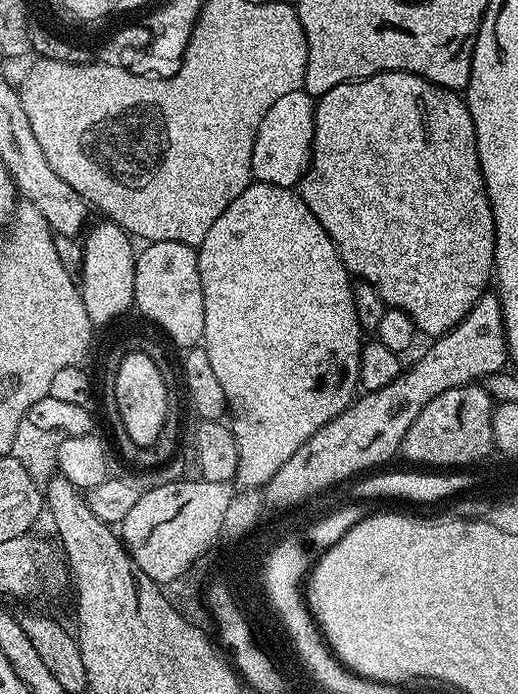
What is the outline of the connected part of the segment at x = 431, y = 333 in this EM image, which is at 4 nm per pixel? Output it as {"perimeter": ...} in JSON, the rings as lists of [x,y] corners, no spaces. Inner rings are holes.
{"perimeter":[[[375,72],[373,76],[368,76],[365,80],[350,80],[347,84],[339,84],[338,86],[334,86],[334,90],[322,94],[315,101],[315,132],[312,140],[311,159],[308,162],[307,171],[303,179],[298,184],[298,191],[306,202],[306,206],[310,206],[314,218],[318,218],[318,222],[322,222],[322,230],[326,230],[326,234],[330,234],[330,238],[342,258],[344,269],[355,277],[356,280],[365,280],[370,286],[374,286],[374,290],[378,290],[378,294],[382,294],[384,303],[388,308],[397,308],[407,314],[412,319],[412,323],[415,324],[417,333],[424,335],[425,332],[428,338],[444,336],[451,328],[462,323],[466,318],[466,314],[470,314],[470,310],[479,302],[480,297],[489,291],[490,285],[493,283],[496,266],[496,223],[492,217],[492,207],[488,201],[488,191],[484,185],[482,170],[478,162],[474,122],[470,118],[470,110],[468,109],[465,97],[461,93],[452,92],[449,88],[438,86],[434,82],[427,80],[425,76],[415,76],[413,72]]]}

